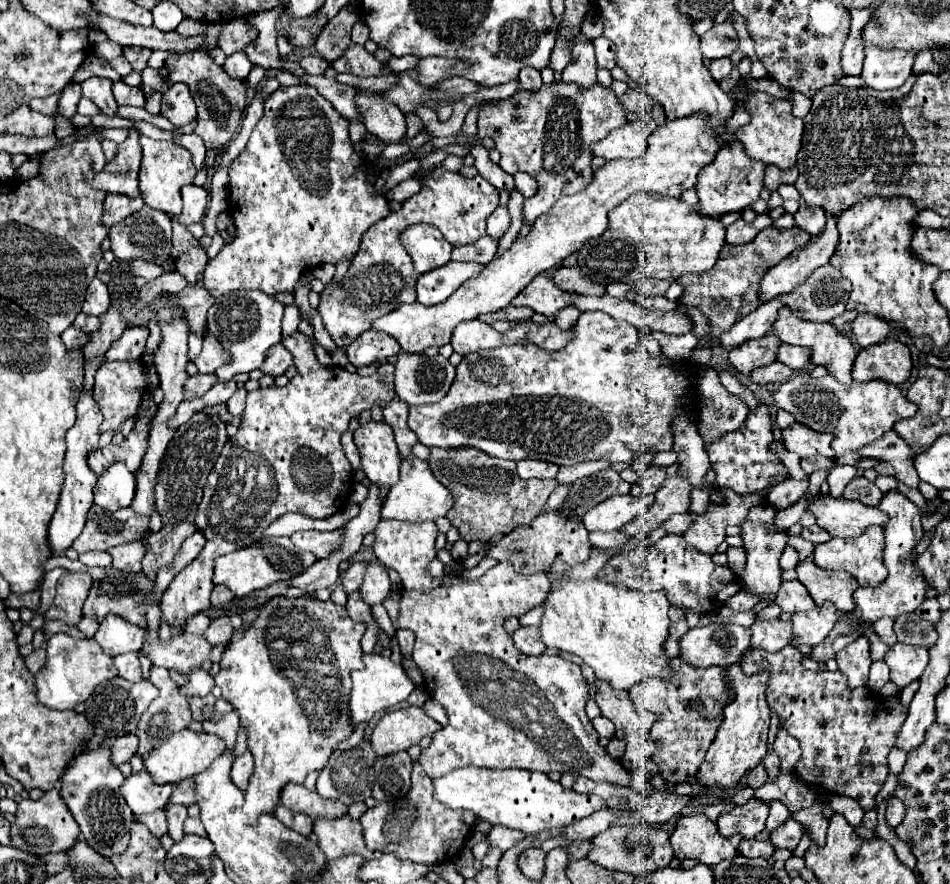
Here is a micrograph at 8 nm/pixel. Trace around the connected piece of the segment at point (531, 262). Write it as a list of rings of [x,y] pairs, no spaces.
[[[687,116],[661,124],[651,136],[645,156],[637,160],[611,160],[593,172],[589,186],[573,196],[563,196],[547,214],[539,216],[527,236],[517,238],[509,250],[501,252],[483,266],[483,270],[465,280],[443,304],[423,306],[419,302],[403,304],[397,310],[381,316],[373,322],[373,330],[383,330],[393,336],[403,352],[423,352],[429,346],[443,346],[451,340],[451,334],[459,322],[473,320],[479,314],[497,312],[511,304],[511,300],[537,276],[549,268],[559,266],[569,254],[577,252],[581,244],[601,236],[607,228],[609,212],[633,194],[647,192],[657,196],[681,198],[689,188],[695,188],[697,176],[703,166],[713,162],[719,142],[707,132],[707,116]]]

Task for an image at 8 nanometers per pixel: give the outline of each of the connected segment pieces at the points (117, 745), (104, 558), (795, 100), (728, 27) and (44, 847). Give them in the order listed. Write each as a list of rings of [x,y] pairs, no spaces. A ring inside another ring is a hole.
[[[125,734],[125,736],[119,736],[119,738],[107,738],[105,744],[111,748],[113,756],[113,764],[119,766],[123,762],[129,762],[131,756],[135,754],[137,750],[137,736],[135,734]]]
[[[85,552],[85,554],[79,556],[79,562],[87,564],[87,566],[109,568],[111,566],[111,556],[109,556],[109,552]]]
[[[799,92],[791,94],[791,104],[793,104],[793,114],[799,118],[805,118],[811,110],[811,100]]]
[[[731,22],[713,26],[699,40],[701,40],[701,54],[707,60],[731,56],[731,52],[737,48],[737,32]]]
[[[57,790],[45,792],[39,800],[21,800],[21,808],[17,810],[17,820],[11,826],[11,840],[15,848],[33,854],[47,854],[47,852],[67,852],[77,844],[81,830],[73,820],[71,812],[65,808],[63,800],[59,798]]]

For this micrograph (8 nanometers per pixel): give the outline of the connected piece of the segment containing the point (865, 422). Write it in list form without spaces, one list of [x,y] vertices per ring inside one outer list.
[[[809,374],[793,376],[789,382],[781,384],[781,388],[775,392],[775,404],[777,408],[791,412],[797,422],[813,430],[819,428],[817,432],[833,434],[835,440],[832,448],[836,456],[875,442],[889,432],[897,420],[913,418],[919,410],[917,404],[909,402],[897,386],[885,384],[883,380],[871,380],[863,384],[853,382],[853,386],[843,386],[833,376],[811,378]]]

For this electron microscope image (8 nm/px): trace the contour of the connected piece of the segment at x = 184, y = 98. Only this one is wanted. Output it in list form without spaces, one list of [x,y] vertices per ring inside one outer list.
[[[183,82],[171,84],[169,90],[163,92],[161,114],[167,120],[171,120],[175,126],[185,126],[197,118],[197,108],[189,94],[187,84],[183,84]]]

